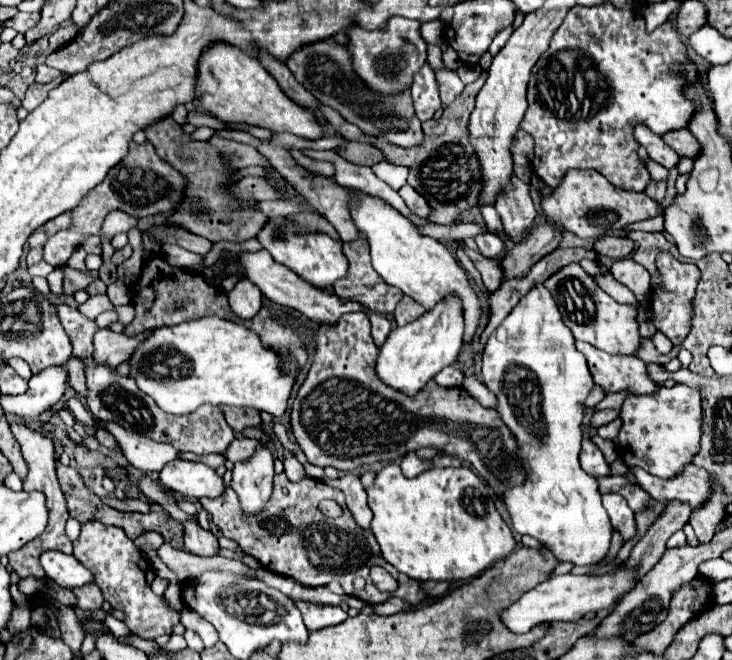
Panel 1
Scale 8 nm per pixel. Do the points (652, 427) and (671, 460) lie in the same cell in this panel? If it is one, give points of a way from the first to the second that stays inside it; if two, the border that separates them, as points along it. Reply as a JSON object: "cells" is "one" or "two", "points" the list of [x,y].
{"cells":"one","points":[[660,443]]}

